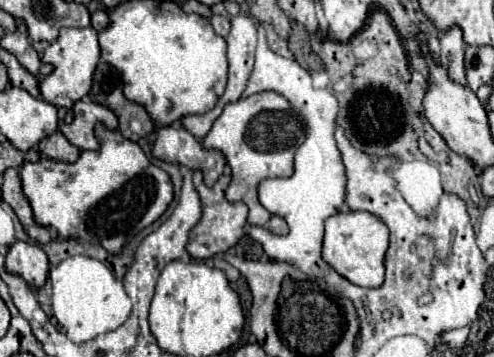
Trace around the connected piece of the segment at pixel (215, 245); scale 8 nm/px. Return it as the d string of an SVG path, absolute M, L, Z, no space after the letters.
M195 172L193 174L193 182L195 188L201 196L203 202L203 218L199 220L199 224L191 230L189 234L189 244L187 244L187 252L191 254L191 258L197 260L207 260L211 256L215 256L217 252L225 252L227 248L235 246L241 236L245 234L245 224L247 224L247 204L245 202L227 202L225 198L225 190L231 181L230 175L221 176L212 186L205 186L203 182L203 174Z

